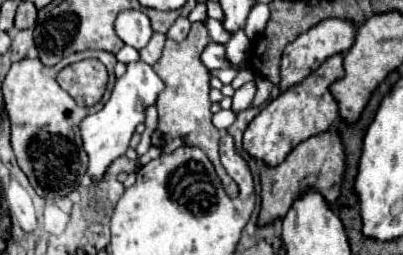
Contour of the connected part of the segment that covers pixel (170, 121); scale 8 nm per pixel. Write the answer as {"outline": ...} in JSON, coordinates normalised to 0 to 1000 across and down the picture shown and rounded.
{"outline":[[[476,90],[476,114],[467,129],[467,145],[452,169],[432,169],[432,161],[412,161],[407,176],[407,208],[402,224],[382,247],[382,278],[407,310],[412,349],[397,365],[387,420],[392,420],[392,506],[377,529],[377,569],[402,576],[412,561],[422,561],[422,545],[437,537],[457,537],[462,569],[481,569],[496,576],[516,624],[526,631],[561,757],[571,773],[591,773],[591,725],[581,718],[581,702],[561,678],[561,663],[546,639],[541,616],[541,545],[546,545],[546,514],[531,498],[526,482],[526,435],[521,435],[521,278],[511,271],[511,255],[501,247],[496,216],[511,192],[511,176],[521,169],[521,129],[511,114],[506,90]]]}

